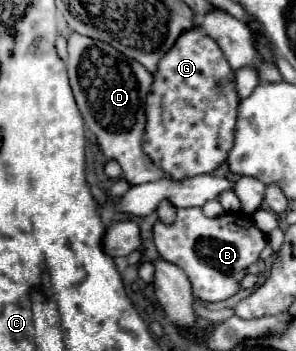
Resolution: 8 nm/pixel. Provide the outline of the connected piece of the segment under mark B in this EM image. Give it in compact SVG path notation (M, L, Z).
M201 207L177 209L177 219L171 225L157 221L153 233L159 257L185 271L193 285L193 295L201 301L223 301L235 295L245 269L259 259L259 253L267 245L265 233L257 229L251 215L243 211L209 219Z

